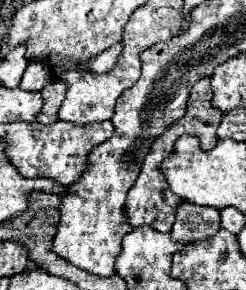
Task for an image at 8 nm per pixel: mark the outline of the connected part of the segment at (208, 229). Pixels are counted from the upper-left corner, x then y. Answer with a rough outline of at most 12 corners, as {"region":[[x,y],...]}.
{"region":[[182,201],[170,237],[178,243],[210,239],[220,211]]}

